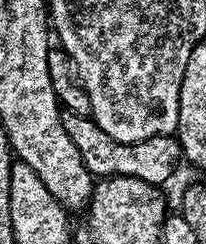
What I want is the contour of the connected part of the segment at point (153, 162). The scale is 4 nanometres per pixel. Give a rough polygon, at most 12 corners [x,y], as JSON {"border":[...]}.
{"border":[[62,114],[94,177],[164,185],[182,162],[173,135],[115,141],[88,115]]}

